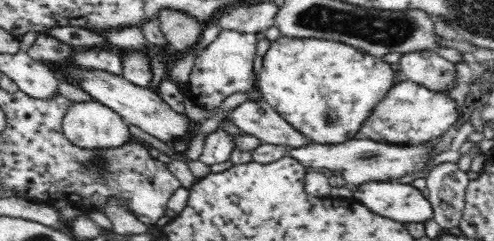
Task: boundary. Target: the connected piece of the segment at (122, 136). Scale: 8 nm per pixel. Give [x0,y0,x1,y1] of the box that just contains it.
[62,100,133,149]

